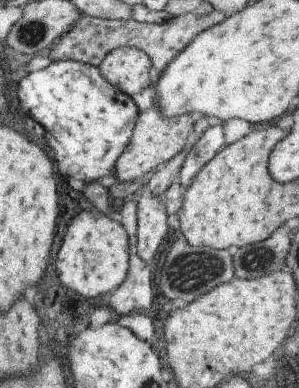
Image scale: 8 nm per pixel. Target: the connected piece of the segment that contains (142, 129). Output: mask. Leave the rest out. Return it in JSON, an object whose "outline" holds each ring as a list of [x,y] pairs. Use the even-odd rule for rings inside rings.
{"outline":[[[152,101],[150,109],[144,113],[137,113],[128,145],[114,162],[112,174],[116,181],[126,183],[126,181],[145,180],[151,172],[184,148],[186,137],[195,123],[196,117],[188,113],[175,118],[163,118],[155,102]]]}

